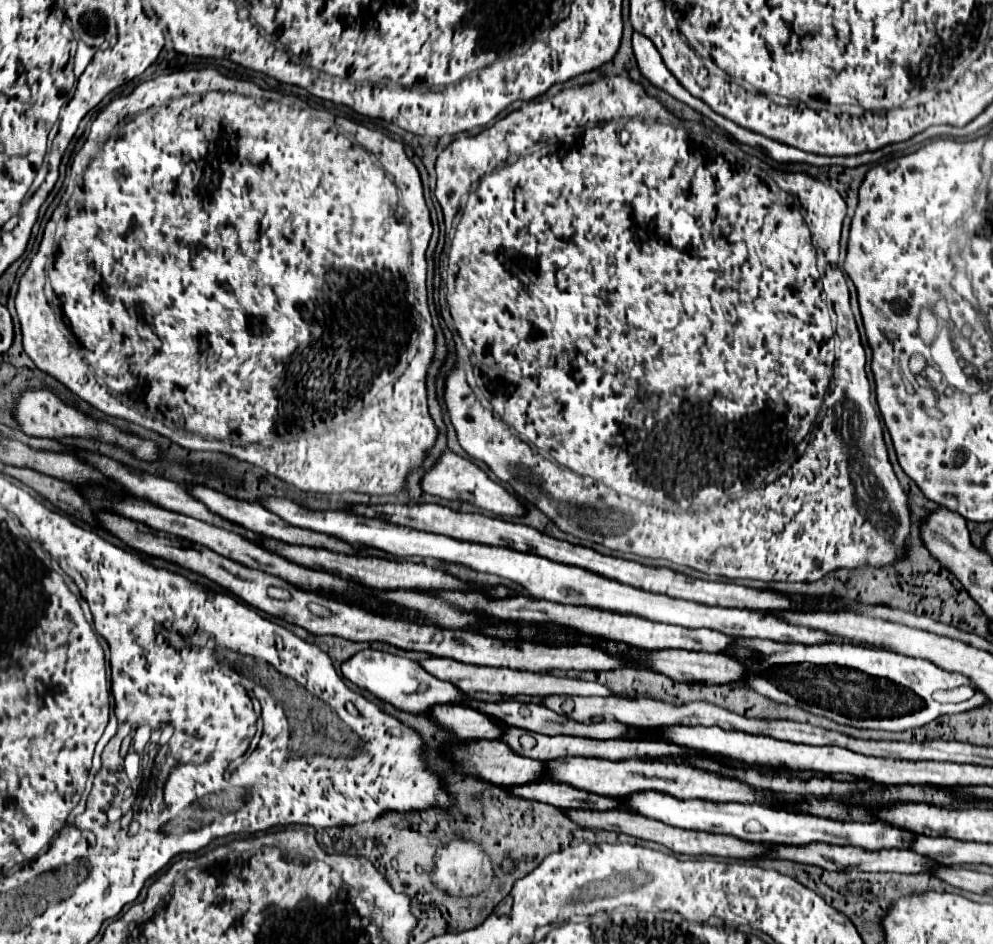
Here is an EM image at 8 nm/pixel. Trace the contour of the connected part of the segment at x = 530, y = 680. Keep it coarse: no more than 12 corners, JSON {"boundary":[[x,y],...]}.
{"boundary":[[429,656],[429,674],[463,694],[609,696],[597,682]]}

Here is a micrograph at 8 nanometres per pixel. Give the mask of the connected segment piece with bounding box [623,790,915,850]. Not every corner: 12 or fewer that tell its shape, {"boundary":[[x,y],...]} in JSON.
{"boundary":[[631,794],[627,812],[745,842],[909,848],[913,832],[759,804]]}

